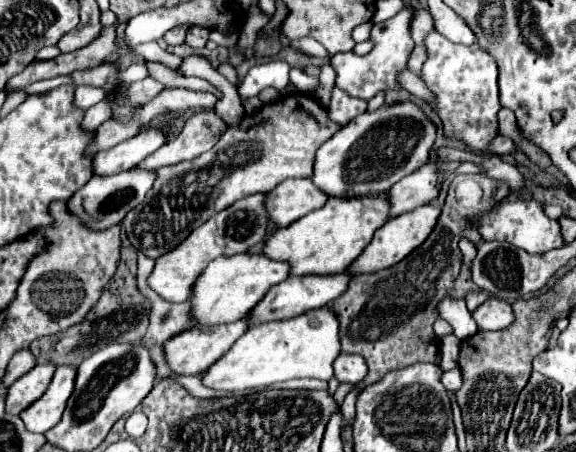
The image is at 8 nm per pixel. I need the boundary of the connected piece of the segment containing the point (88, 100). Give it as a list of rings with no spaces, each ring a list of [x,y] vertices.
[[[78,86],[74,90],[74,106],[80,110],[88,110],[92,104],[98,104],[104,100],[104,90],[94,86]]]

